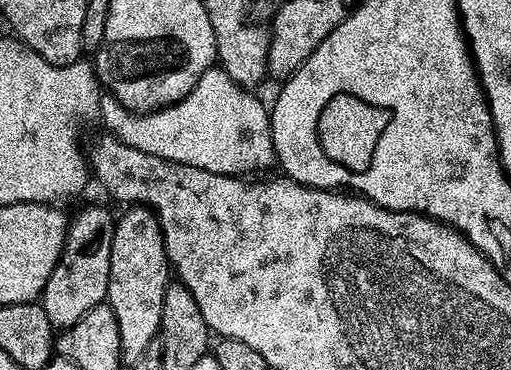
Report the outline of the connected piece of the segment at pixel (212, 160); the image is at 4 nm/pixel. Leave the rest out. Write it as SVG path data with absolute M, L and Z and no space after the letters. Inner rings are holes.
M212 66L201 74L197 86L185 94L176 104L167 108L159 108L156 112L130 112L117 98L103 94L100 98L101 123L110 135L117 137L125 146L133 146L133 150L141 150L145 154L153 154L157 158L165 158L169 162L181 162L185 166L197 166L201 170L216 172L222 176L242 177L243 172L259 172L270 164L276 163L275 147L271 141L271 117L268 105L262 104L255 97L254 91L240 88L227 76L222 66Z

